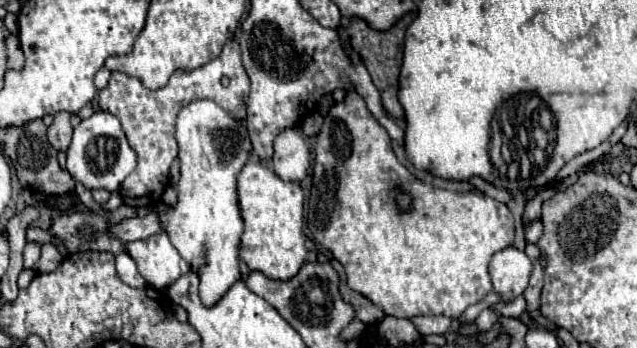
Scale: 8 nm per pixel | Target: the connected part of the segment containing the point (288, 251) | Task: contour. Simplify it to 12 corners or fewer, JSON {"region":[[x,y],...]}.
{"region":[[252,159],[238,175],[240,259],[290,279],[306,259],[304,191]]}

